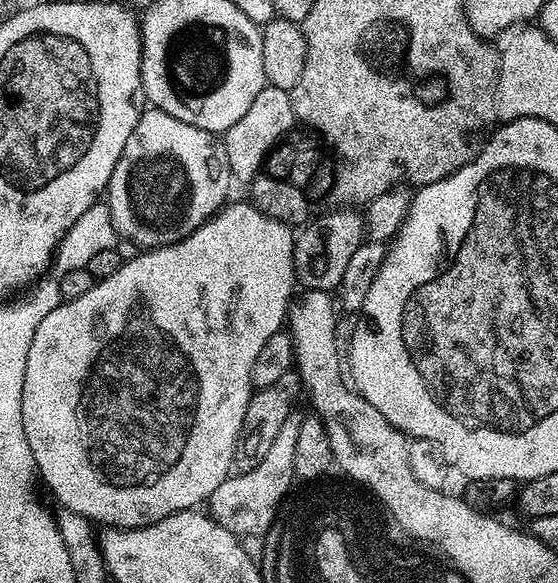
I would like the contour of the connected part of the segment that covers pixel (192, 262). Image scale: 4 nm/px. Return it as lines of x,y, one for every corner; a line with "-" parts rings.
250,202
244,204
231,204
219,209
205,223
201,225
195,232
188,234
184,240
179,240
175,244
170,244
164,248
153,248
150,250
140,251
139,256
132,258
128,264
120,266
116,272
111,272
103,281
101,279
95,282
87,293
82,294
76,300
67,300
66,302
56,303
51,313
45,316
45,320
37,326
36,332
33,334
32,344
29,346
28,361
25,362
24,390
23,401
21,402
21,414
24,418
25,438
29,442
29,450
33,450
33,458
35,459
35,470
38,479
47,483
47,488
60,500
62,507
69,511
75,511
81,514
85,519
94,522
99,526
108,528
147,528
150,524
156,524
165,519
166,516
172,516
175,512
185,512
194,509
199,504
206,501
212,494
213,490
227,479
233,468
235,458
235,443
239,437
239,431
243,425
245,418
245,410
251,401
253,385
251,382
251,367
253,362
257,360
257,354
261,352
261,346
265,346
265,342
269,342
272,334
280,331
284,327
285,321
289,316
289,305
292,303
293,296
291,291
297,288
295,279
295,267
293,266
293,250
295,249
296,233
292,231
288,225
277,222
273,218
269,218
262,212
260,208
256,208

